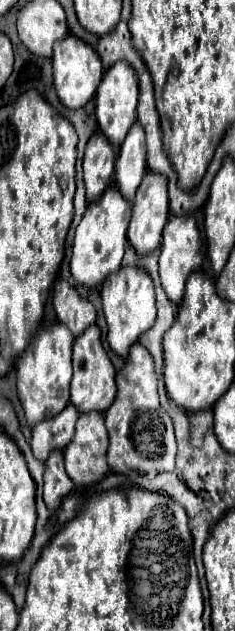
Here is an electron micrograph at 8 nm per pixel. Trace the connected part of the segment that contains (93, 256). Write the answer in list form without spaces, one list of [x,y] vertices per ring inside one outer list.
[[[109,185],[97,201],[87,203],[87,211],[75,229],[73,257],[71,257],[71,273],[79,283],[89,287],[99,287],[103,279],[107,279],[107,275],[115,273],[117,267],[121,267],[127,243],[129,217],[131,217],[131,203],[127,203],[127,199],[121,197],[115,185]]]

